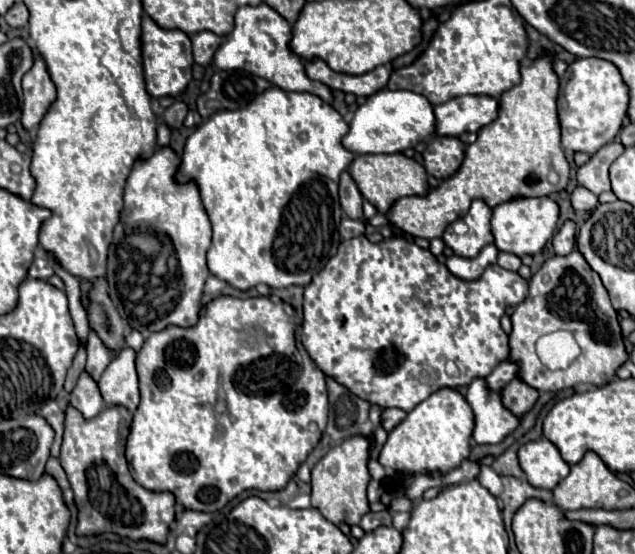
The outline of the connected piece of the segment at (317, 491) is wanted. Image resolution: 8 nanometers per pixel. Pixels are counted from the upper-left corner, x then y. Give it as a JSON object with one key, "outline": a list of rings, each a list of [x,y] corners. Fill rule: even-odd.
{"outline":[[[366,435],[350,437],[342,441],[340,445],[332,447],[314,467],[312,471],[312,507],[316,507],[328,521],[334,525],[338,523],[348,523],[348,525],[358,525],[360,517],[366,515],[368,509],[368,499],[366,499],[366,487],[370,481],[368,473],[368,449],[370,449],[370,439]]]}

